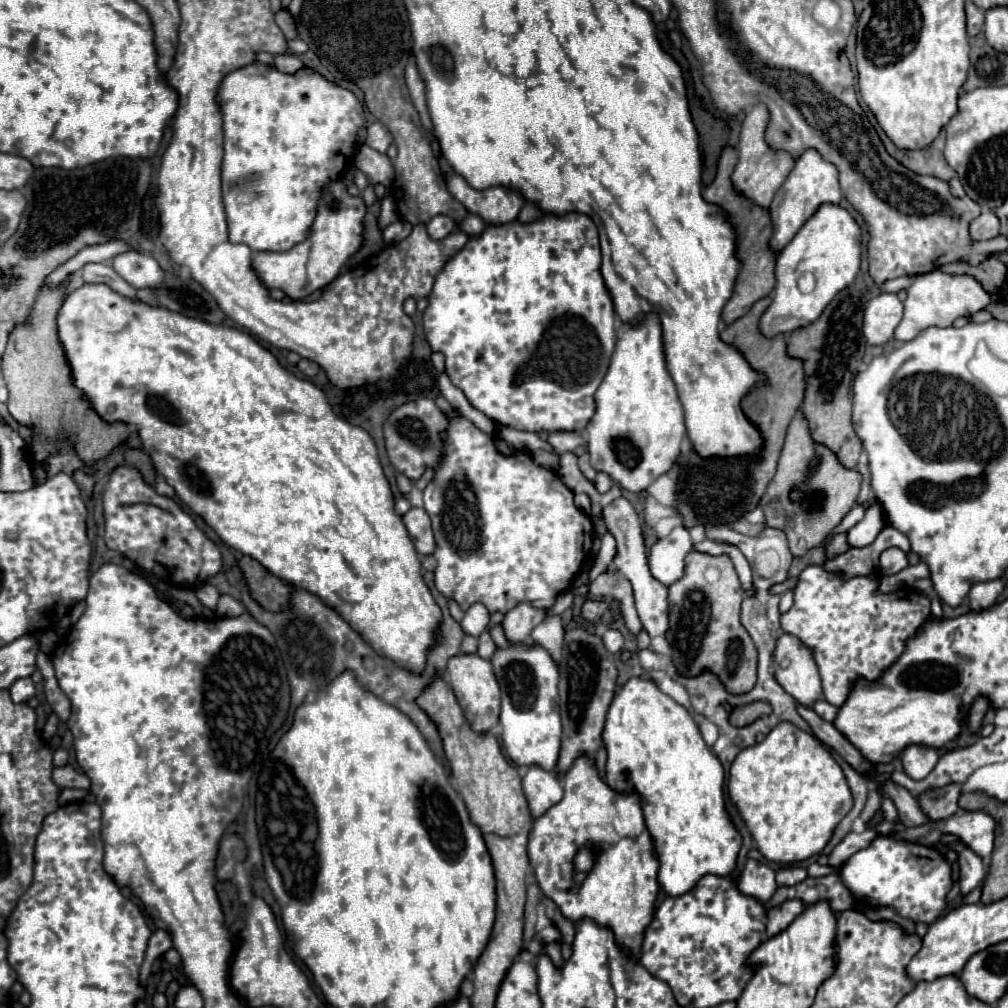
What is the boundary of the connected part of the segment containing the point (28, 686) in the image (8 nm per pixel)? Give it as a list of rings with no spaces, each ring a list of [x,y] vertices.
[[[19,678],[9,688],[9,694],[11,694],[11,700],[15,700],[15,702],[27,702],[35,694],[35,686],[33,686],[31,678]]]

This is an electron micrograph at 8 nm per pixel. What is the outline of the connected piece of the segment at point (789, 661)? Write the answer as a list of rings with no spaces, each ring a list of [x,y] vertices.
[[[783,634],[775,648],[775,678],[799,704],[815,704],[823,690],[811,650],[793,634]]]

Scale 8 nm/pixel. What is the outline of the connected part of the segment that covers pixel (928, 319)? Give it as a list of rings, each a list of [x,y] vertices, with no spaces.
[[[941,270],[919,274],[919,276],[915,276],[915,282],[907,290],[905,314],[899,322],[899,326],[895,328],[895,338],[901,340],[901,342],[907,342],[907,340],[913,340],[915,336],[919,336],[919,332],[927,330],[931,326],[947,328],[957,318],[975,314],[975,312],[987,308],[989,304],[991,304],[991,294],[973,276],[967,276],[967,274],[953,276],[953,274],[945,274]]]

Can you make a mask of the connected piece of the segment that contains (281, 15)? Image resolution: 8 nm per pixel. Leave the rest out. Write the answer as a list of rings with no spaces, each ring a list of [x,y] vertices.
[[[279,10],[279,12],[275,14],[275,22],[277,22],[277,26],[283,30],[283,34],[285,34],[287,38],[295,38],[295,36],[297,36],[297,32],[295,32],[295,22],[293,22],[293,18],[291,18],[291,14],[289,14],[287,10]]]

